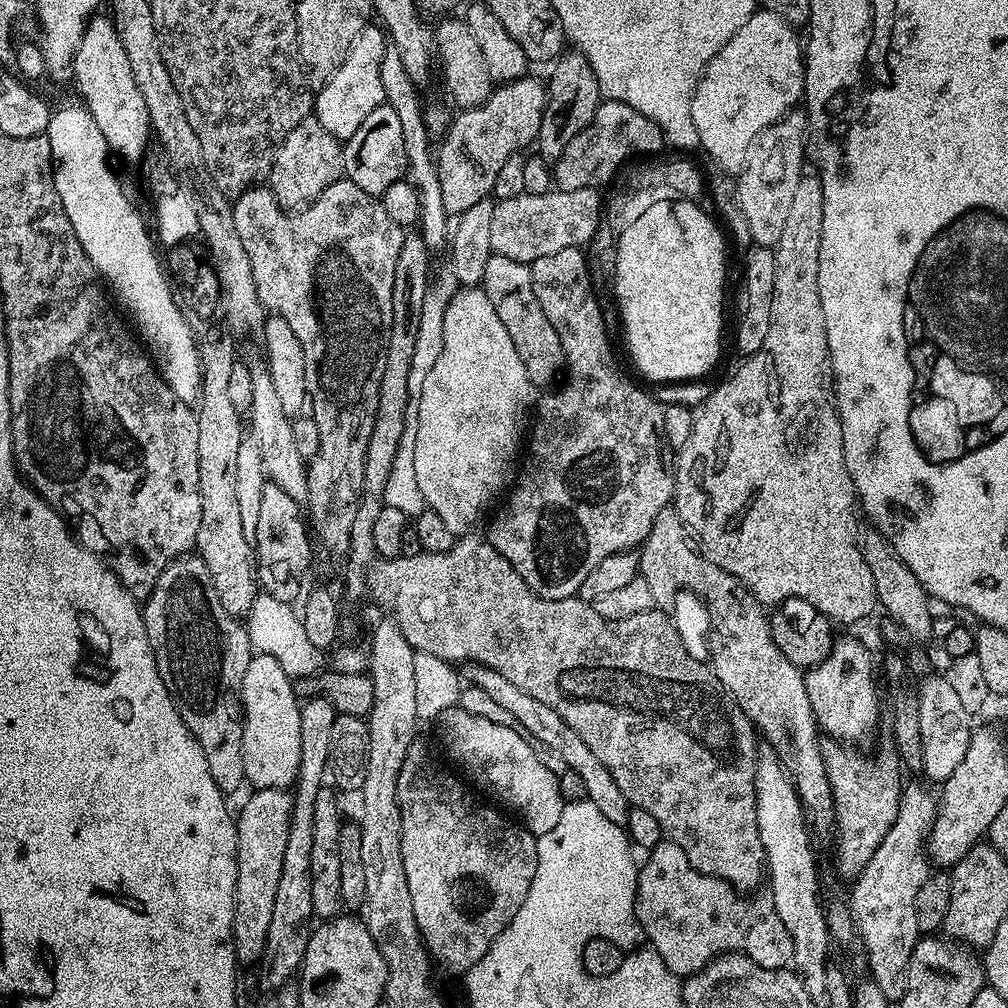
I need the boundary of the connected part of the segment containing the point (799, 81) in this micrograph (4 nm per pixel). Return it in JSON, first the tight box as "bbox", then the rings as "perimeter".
{"bbox":[692,10,804,174],"perimeter":[[[758,10],[704,67],[704,74],[696,85],[696,96],[692,99],[692,117],[694,130],[698,130],[700,148],[708,151],[717,169],[729,174],[739,173],[756,139],[801,103],[804,94],[804,48],[796,32],[797,29],[778,14]]]}

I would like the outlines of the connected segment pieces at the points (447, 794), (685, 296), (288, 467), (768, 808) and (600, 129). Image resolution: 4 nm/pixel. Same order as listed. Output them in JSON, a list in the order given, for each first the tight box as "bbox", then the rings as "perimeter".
[{"bbox":[397,742,538,974],"perimeter":[[[415,742],[398,774],[397,802],[401,810],[402,863],[420,937],[429,957],[437,965],[440,963],[452,972],[463,974],[479,962],[486,950],[490,950],[494,938],[506,930],[522,902],[526,902],[530,882],[534,882],[538,870],[538,846],[537,837],[527,828],[501,814],[491,803],[483,804],[479,800],[481,797],[475,791],[468,792],[469,785],[456,776],[435,764],[431,754],[420,742]]]},{"bbox":[616,202,724,380],"perimeter":[[[655,202],[642,219],[619,233],[620,241],[616,244],[616,300],[620,303],[620,316],[624,319],[624,336],[628,339],[628,352],[636,363],[636,368],[648,380],[696,380],[704,376],[716,364],[720,356],[720,335],[724,332],[724,236],[721,225],[711,220],[700,209],[701,205],[676,204],[670,206]]]},{"bbox":[247,359,308,502],"perimeter":[[[263,359],[247,361],[250,379],[254,382],[254,402],[250,419],[252,419],[251,439],[256,441],[258,450],[262,454],[264,475],[271,483],[276,484],[290,498],[304,502],[308,499],[308,465],[298,454],[298,445],[294,443],[293,421],[282,410],[280,399],[274,386],[274,378],[270,378],[270,370]]]},{"bbox":[754,747,830,1002],"perimeter":[[[757,747],[754,790],[758,810],[758,830],[766,861],[766,880],[767,883],[772,883],[770,895],[778,918],[782,918],[786,930],[790,930],[790,938],[794,942],[791,967],[806,986],[812,999],[820,1002],[823,1001],[826,990],[830,937],[824,917],[825,905],[822,900],[820,904],[820,880],[816,877],[816,856],[812,853],[811,838],[813,837],[806,827],[804,808],[796,796],[792,778],[780,765],[780,759],[776,757],[773,748]]]},{"bbox":[551,99,666,192],"perimeter":[[[605,99],[598,106],[590,126],[586,126],[586,130],[582,130],[578,134],[574,134],[574,138],[568,143],[566,150],[562,150],[562,154],[551,165],[552,179],[555,187],[562,192],[582,190],[583,188],[600,190],[603,189],[603,184],[608,186],[615,181],[618,173],[627,165],[624,163],[631,156],[652,156],[655,152],[662,151],[663,148],[666,148],[664,131],[653,120],[646,118],[646,114],[638,114],[638,110],[634,110],[634,106],[626,106],[626,102]]]}]

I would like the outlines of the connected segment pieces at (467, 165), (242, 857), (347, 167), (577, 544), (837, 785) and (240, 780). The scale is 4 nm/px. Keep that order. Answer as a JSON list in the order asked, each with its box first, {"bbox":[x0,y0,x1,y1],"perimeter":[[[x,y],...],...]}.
[{"bbox":[434,74,548,217],"perimeter":[[[529,74],[521,80],[501,83],[493,87],[486,102],[457,111],[457,116],[451,117],[448,131],[439,141],[441,144],[434,156],[438,183],[442,186],[442,203],[449,217],[460,216],[470,210],[474,202],[489,199],[506,158],[523,153],[523,148],[539,137],[542,114],[548,105],[548,89],[543,79],[535,80],[534,76]]]},{"bbox":[232,788,292,965],"perimeter":[[[258,788],[235,813],[236,821],[236,909],[232,923],[232,941],[236,947],[237,965],[259,965],[266,934],[270,934],[270,917],[274,897],[278,894],[278,878],[282,874],[282,858],[286,854],[286,838],[290,835],[292,814],[291,791],[282,788]]]},{"bbox":[342,102,408,196],"perimeter":[[[386,102],[378,106],[354,130],[354,134],[342,148],[344,158],[344,176],[354,182],[354,186],[362,186],[366,194],[379,196],[394,182],[405,179],[408,171],[406,145],[402,142],[402,125],[398,123],[398,113]]]},{"bbox":[486,248,674,600],"perimeter":[[[567,248],[558,250],[554,254],[546,254],[546,258],[538,258],[532,261],[532,277],[534,278],[534,298],[542,302],[542,310],[546,313],[546,318],[550,318],[550,326],[558,330],[558,338],[562,342],[564,351],[564,363],[566,365],[566,375],[563,377],[564,385],[557,392],[552,392],[549,396],[541,395],[534,409],[534,419],[530,424],[530,436],[532,441],[527,441],[526,452],[529,452],[528,461],[519,469],[515,477],[514,485],[516,489],[508,496],[508,501],[496,512],[496,517],[492,520],[492,525],[488,528],[486,539],[488,543],[522,574],[522,582],[534,590],[542,598],[551,600],[561,600],[567,596],[576,596],[579,593],[582,582],[586,582],[586,574],[602,562],[602,558],[610,558],[610,554],[618,554],[629,550],[639,549],[644,539],[650,534],[654,526],[654,518],[662,509],[669,507],[674,500],[674,476],[664,465],[663,452],[666,452],[665,445],[662,443],[664,434],[664,410],[661,401],[656,401],[648,392],[643,392],[630,377],[624,376],[622,369],[616,365],[616,356],[612,353],[612,344],[608,341],[608,332],[604,329],[604,312],[600,309],[600,304],[596,301],[596,292],[592,289],[592,276],[588,273],[588,260],[584,257],[585,253],[578,248]]]},{"bbox":[822,738,902,878],"perimeter":[[[828,738],[823,741],[822,751],[834,805],[836,868],[842,875],[855,878],[870,858],[874,858],[874,852],[886,838],[886,830],[890,830],[894,818],[898,818],[902,765],[892,746],[878,749],[876,756],[867,756],[859,747]]]},{"bbox":[143,554,253,794],"perimeter":[[[185,554],[171,560],[162,570],[158,582],[152,588],[147,600],[143,601],[144,625],[154,650],[158,674],[172,696],[182,722],[194,734],[198,746],[206,754],[206,766],[210,766],[210,778],[220,787],[221,792],[231,794],[245,787],[244,779],[244,713],[240,702],[242,678],[246,678],[246,666],[250,666],[253,650],[248,637],[247,627],[237,617],[232,616],[222,606],[218,590],[206,570],[204,561],[196,554]]]}]

